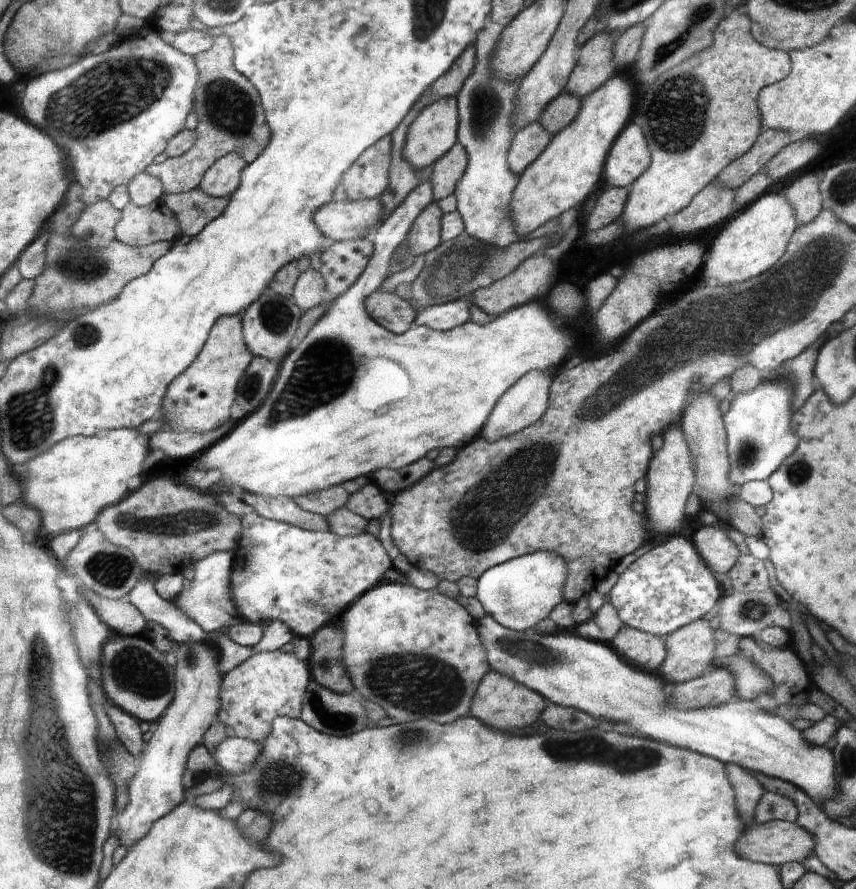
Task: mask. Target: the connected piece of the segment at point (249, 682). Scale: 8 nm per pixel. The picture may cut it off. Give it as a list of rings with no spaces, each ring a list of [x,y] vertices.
[[[279,649],[256,653],[226,674],[223,684],[221,722],[233,726],[236,736],[253,740],[262,746],[264,739],[272,731],[274,719],[278,717],[300,719],[303,696],[311,678],[312,672],[308,662],[298,659],[293,653],[282,652]]]

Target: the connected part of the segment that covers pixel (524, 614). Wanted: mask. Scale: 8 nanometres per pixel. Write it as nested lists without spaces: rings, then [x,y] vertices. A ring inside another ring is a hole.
[[[536,551],[500,563],[489,568],[477,578],[477,595],[474,603],[481,614],[491,616],[498,624],[513,631],[528,631],[537,626],[541,620],[548,619],[552,609],[565,600],[564,586],[568,582],[569,567],[567,560],[553,551]]]

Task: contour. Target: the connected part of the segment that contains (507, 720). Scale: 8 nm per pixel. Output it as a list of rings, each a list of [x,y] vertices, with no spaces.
[[[490,671],[490,676],[486,676],[486,680],[481,681],[482,692],[478,692],[478,696],[473,696],[474,717],[489,727],[501,731],[502,728],[530,726],[547,707],[546,698],[542,698],[541,693],[534,692],[534,689],[529,689],[526,685],[498,671]]]

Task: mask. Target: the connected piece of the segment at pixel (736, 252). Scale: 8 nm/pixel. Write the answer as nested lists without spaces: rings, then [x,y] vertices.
[[[784,192],[764,193],[754,202],[734,214],[734,218],[727,222],[727,225],[714,239],[712,250],[710,250],[712,256],[704,264],[704,276],[712,276],[718,283],[731,285],[761,275],[772,268],[776,264],[776,260],[782,258],[782,255],[788,250],[792,236],[796,234],[797,227],[797,217],[793,204],[784,196]]]

